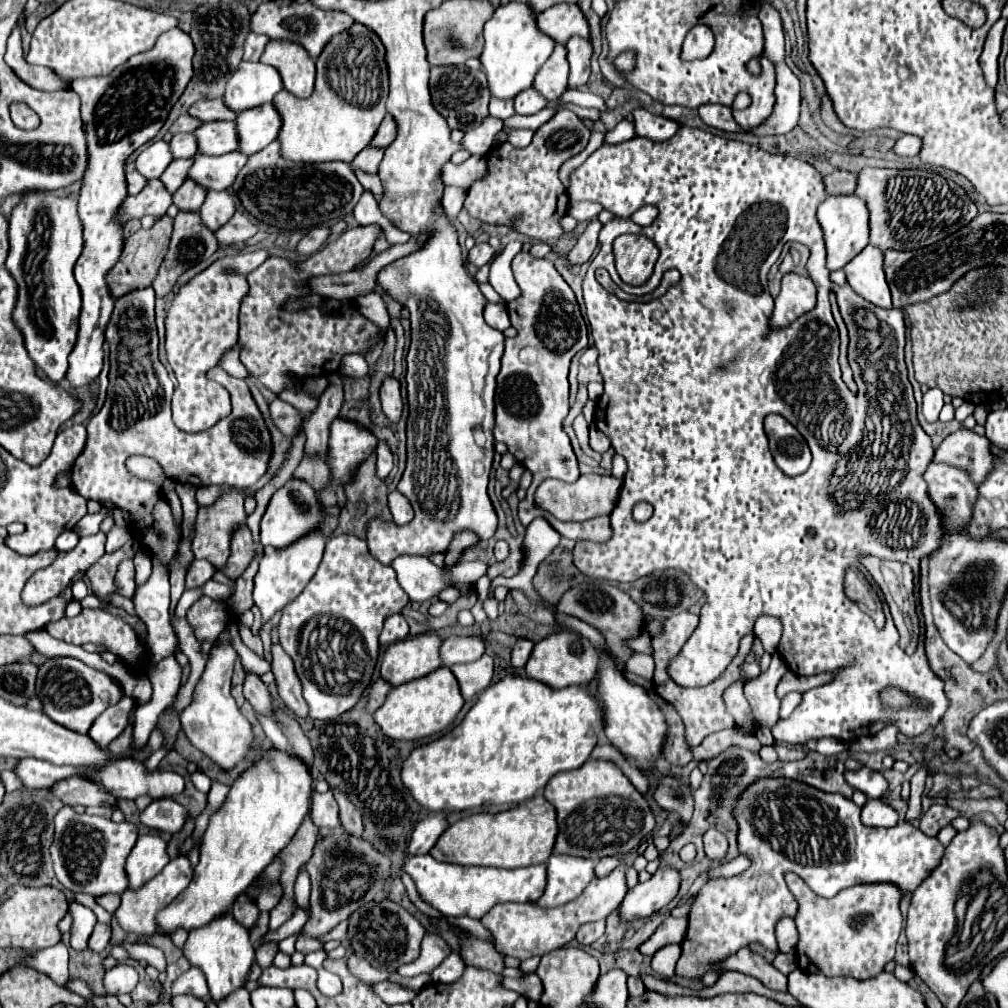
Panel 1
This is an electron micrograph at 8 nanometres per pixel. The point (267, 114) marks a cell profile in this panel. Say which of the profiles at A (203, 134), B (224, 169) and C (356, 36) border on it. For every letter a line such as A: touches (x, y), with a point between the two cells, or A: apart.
A: touches (236, 134)
B: touches (242, 152)
C: touches (279, 118)

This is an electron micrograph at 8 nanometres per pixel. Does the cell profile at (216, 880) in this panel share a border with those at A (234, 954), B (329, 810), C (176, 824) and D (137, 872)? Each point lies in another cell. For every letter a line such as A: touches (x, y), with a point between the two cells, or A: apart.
A: touches (208, 922)
B: touches (310, 802)
C: apart
D: apart

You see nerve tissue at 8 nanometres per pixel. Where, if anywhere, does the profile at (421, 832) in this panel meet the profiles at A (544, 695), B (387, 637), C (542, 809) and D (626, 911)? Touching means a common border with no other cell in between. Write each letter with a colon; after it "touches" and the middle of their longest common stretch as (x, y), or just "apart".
A: touches (438, 812)
B: apart
C: touches (437, 840)
D: apart

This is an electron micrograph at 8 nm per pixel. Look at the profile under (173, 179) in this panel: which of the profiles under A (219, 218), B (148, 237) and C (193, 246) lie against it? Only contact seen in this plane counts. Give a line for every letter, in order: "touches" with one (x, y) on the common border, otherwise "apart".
A: apart
B: apart
C: apart

